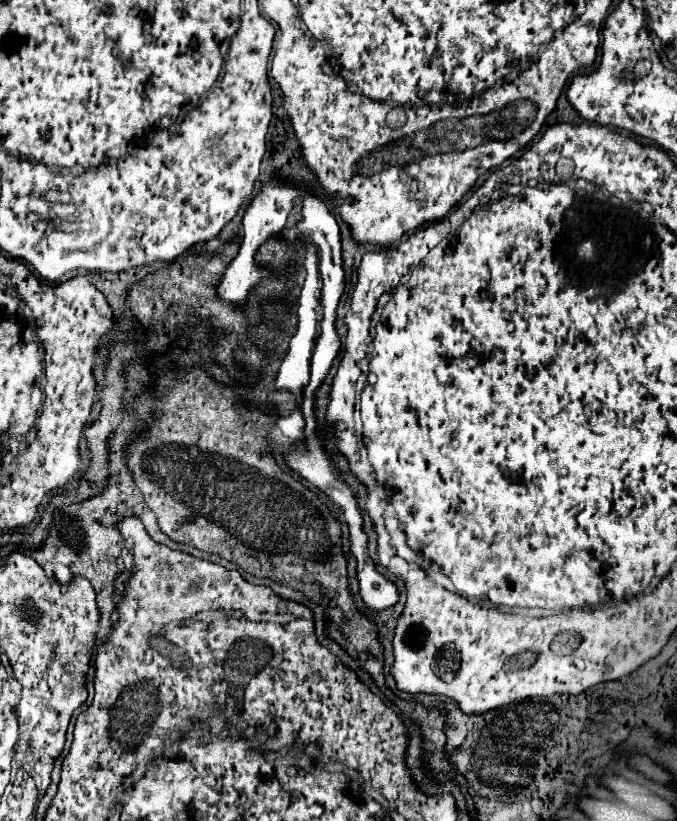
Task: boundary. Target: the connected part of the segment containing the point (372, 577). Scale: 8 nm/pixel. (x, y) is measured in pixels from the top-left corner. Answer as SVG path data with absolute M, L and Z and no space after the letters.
M351 538L351 552L357 560L357 580L359 580L359 594L367 610L385 610L391 608L399 600L399 592L393 582L389 582L385 576L381 576L375 570L373 560L365 554L361 554L361 544Z

